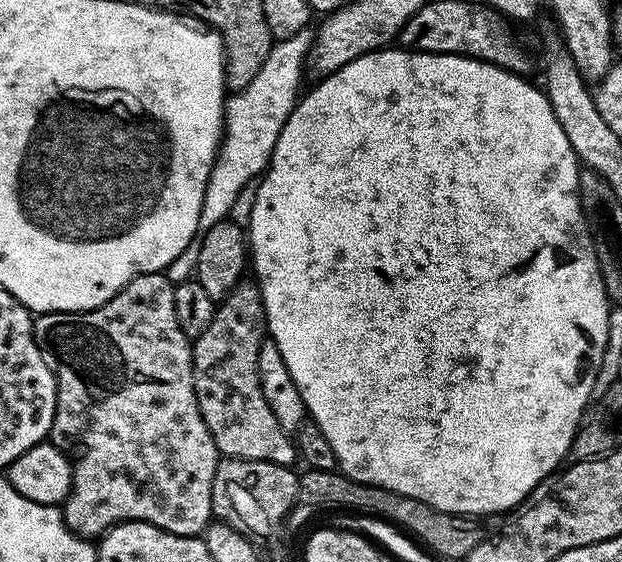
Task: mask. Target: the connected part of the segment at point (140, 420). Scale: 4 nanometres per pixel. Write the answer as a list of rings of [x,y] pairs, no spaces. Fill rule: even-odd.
[[[150,272],[134,276],[118,294],[109,298],[109,302],[88,312],[44,312],[34,317],[35,341],[55,376],[57,390],[55,417],[51,423],[49,440],[55,447],[66,452],[73,461],[71,493],[68,494],[61,511],[63,521],[67,523],[67,529],[77,536],[99,538],[115,525],[124,524],[130,520],[144,520],[147,524],[178,536],[199,536],[207,525],[212,523],[211,491],[221,457],[201,418],[193,382],[193,362],[191,361],[193,344],[181,330],[181,322],[177,322],[177,306],[173,306],[174,293],[175,285],[167,280],[163,272]]]

